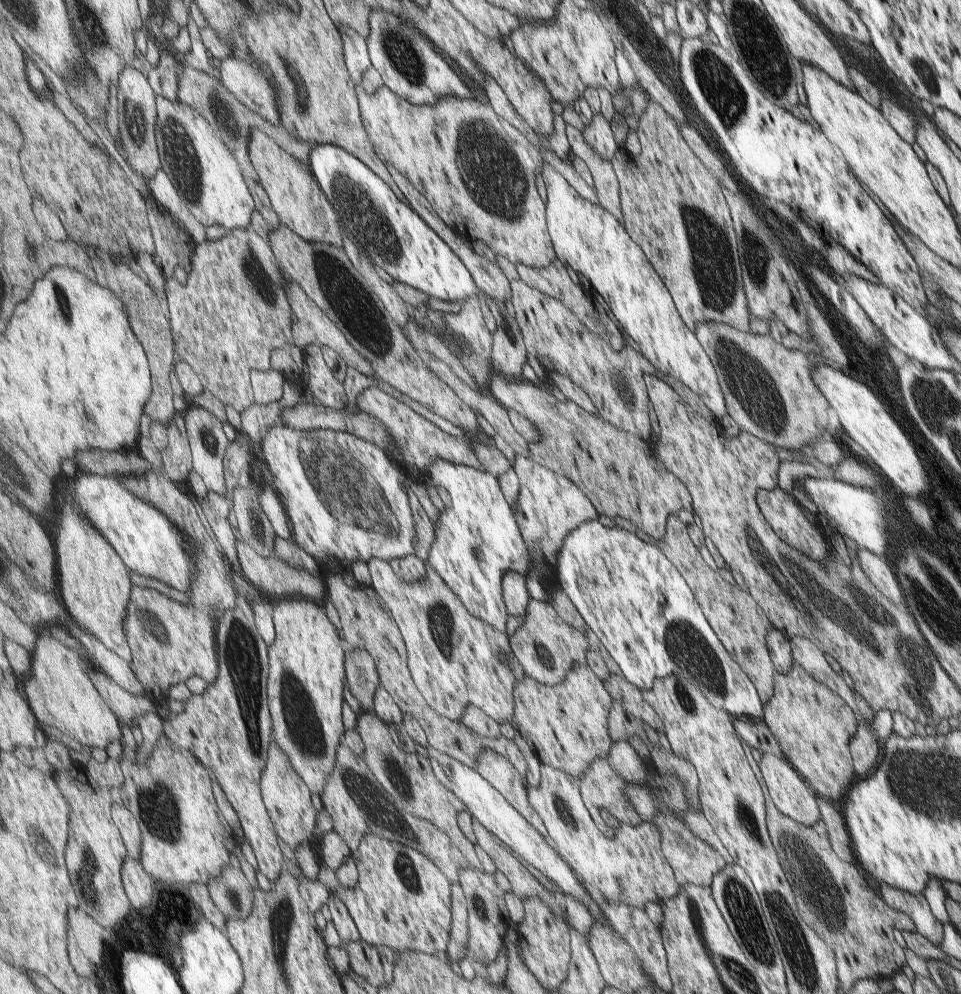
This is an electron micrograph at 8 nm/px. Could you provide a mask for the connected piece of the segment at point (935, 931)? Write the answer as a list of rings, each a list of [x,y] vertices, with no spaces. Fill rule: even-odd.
[[[885,883],[880,885],[879,892],[881,893],[880,899],[883,900],[887,906],[895,908],[895,910],[900,910],[903,914],[907,914],[914,922],[916,932],[936,946],[942,937],[942,924],[933,916],[923,894],[900,891],[899,889],[887,886]]]

